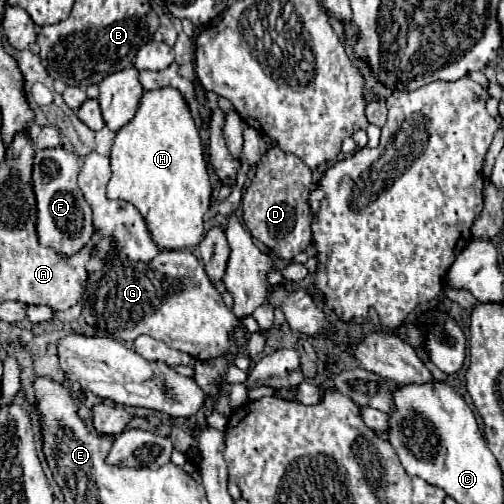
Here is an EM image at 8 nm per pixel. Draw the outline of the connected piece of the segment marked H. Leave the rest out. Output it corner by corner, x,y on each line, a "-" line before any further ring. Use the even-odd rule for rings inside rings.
162,87
144,91
134,119
116,133
110,165
112,179
108,183
108,197
132,203
146,219
148,231
160,249
184,249
194,247
202,241
202,217
210,207
212,179
204,161
198,127
190,115
186,99
182,99
182,93
178,89

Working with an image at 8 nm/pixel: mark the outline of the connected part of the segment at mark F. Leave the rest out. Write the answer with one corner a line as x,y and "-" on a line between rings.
64,147
36,151
32,187
36,195
36,207
38,207
38,221
36,221
38,239
42,245
50,245
64,255
78,253
84,245
88,245
94,233
92,209
86,203
76,183
78,171
80,171
80,159
74,153
66,151

